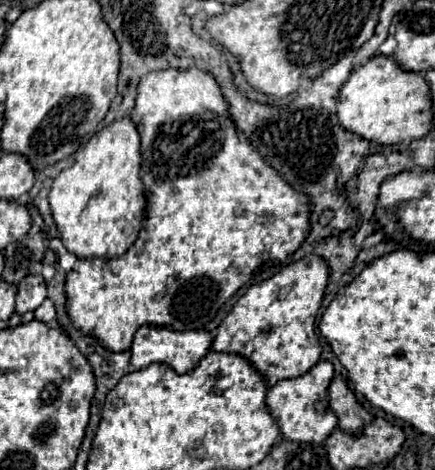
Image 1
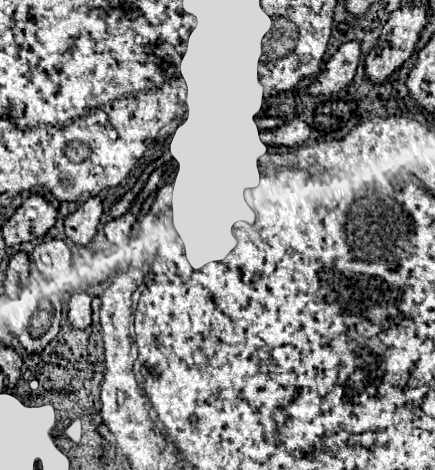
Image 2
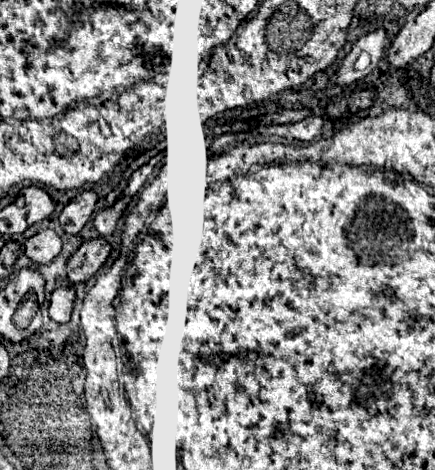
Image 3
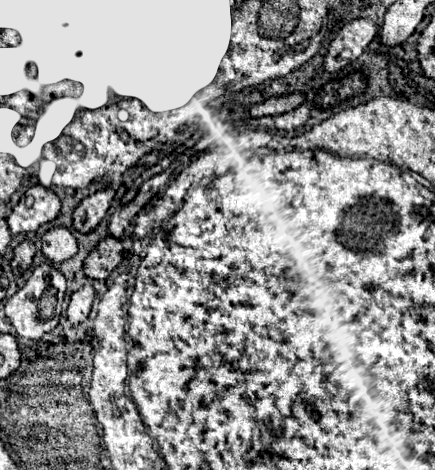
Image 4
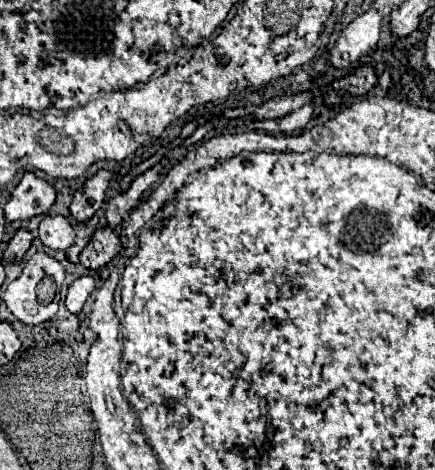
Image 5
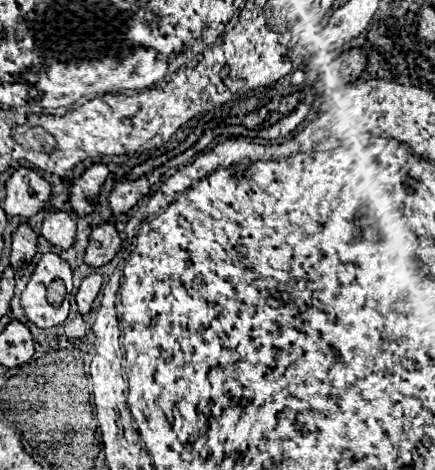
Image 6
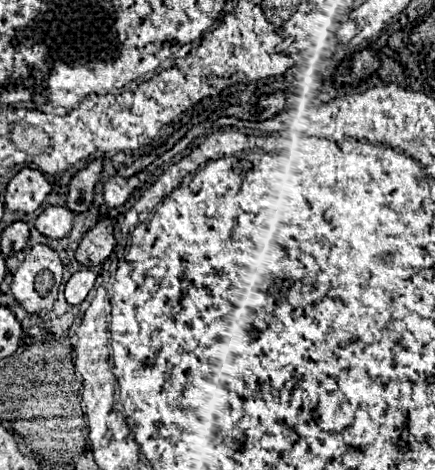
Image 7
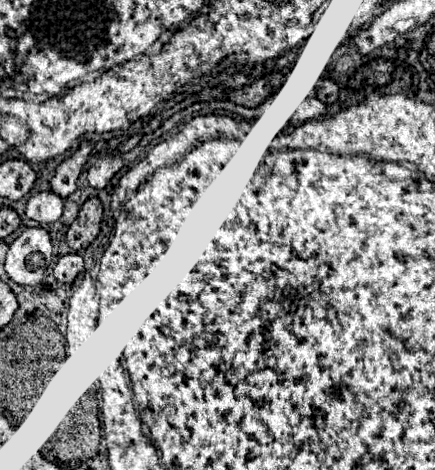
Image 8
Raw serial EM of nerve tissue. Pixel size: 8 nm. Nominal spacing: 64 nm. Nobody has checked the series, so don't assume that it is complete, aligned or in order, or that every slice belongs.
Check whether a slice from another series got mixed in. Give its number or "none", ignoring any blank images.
1

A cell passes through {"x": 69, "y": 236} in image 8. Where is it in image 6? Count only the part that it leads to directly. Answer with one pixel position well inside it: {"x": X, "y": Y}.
{"x": 106, "y": 245}

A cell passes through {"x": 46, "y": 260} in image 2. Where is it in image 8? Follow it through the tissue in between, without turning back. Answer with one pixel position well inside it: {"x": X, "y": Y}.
{"x": 45, "y": 208}

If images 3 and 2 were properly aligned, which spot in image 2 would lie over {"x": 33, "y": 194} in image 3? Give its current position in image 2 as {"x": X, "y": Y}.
{"x": 34, "y": 197}

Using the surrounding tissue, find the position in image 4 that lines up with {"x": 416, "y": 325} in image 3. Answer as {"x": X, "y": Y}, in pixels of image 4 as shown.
{"x": 400, "y": 319}

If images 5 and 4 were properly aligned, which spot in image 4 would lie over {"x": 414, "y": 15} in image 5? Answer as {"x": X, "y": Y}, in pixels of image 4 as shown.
{"x": 411, "y": 10}

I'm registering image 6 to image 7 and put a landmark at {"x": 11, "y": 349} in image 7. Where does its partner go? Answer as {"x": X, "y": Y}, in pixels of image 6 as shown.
{"x": 26, "y": 352}

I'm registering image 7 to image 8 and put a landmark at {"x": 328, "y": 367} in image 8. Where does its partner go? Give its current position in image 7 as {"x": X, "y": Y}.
{"x": 323, "y": 359}

